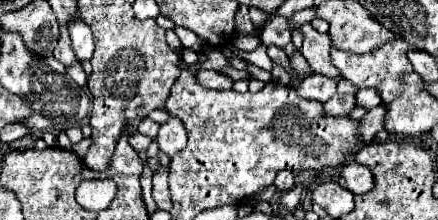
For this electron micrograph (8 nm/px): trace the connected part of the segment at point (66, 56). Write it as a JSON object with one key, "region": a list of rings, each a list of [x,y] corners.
{"region":[[[61,26],[61,38],[59,38],[59,42],[57,42],[57,48],[53,50],[53,56],[55,56],[61,64],[65,64],[65,66],[71,66],[71,64],[75,64],[75,62],[77,62],[77,58],[75,58],[75,54],[73,54],[73,48],[71,48],[71,40],[69,40],[69,36],[67,36],[67,28],[65,28],[65,26]]]}

